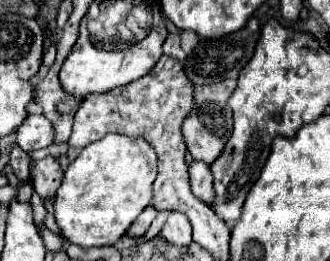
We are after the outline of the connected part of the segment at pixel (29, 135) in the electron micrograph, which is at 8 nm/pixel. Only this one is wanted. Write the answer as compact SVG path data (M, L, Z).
M27 116L17 128L17 144L29 152L51 144L51 122L45 116Z

